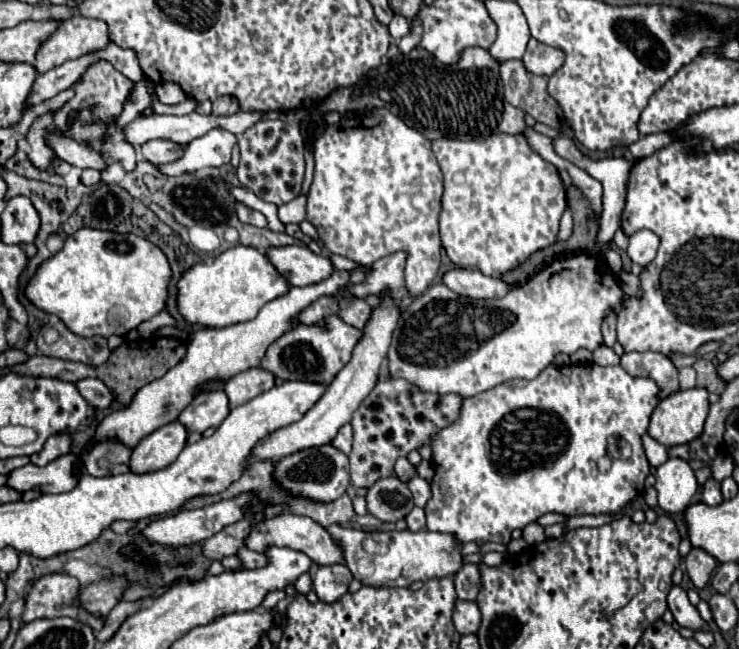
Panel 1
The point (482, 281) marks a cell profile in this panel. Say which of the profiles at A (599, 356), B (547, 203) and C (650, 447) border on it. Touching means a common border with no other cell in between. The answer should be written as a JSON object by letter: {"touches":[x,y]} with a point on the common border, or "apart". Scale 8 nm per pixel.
{"A":"apart","B":{"touches":[477,269]},"C":"apart"}

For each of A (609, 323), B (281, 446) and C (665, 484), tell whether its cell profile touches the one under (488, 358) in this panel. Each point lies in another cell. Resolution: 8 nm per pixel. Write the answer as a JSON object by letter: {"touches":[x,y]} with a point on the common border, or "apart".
{"A":{"touches":[601,324]},"B":{"touches":[392,335]},"C":"apart"}

